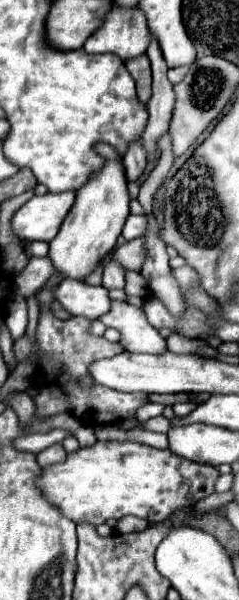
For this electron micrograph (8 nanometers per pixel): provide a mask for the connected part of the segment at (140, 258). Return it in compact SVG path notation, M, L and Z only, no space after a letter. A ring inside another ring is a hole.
M145 237L123 243L109 255L109 261L115 261L125 269L141 271L141 265L145 263Z

